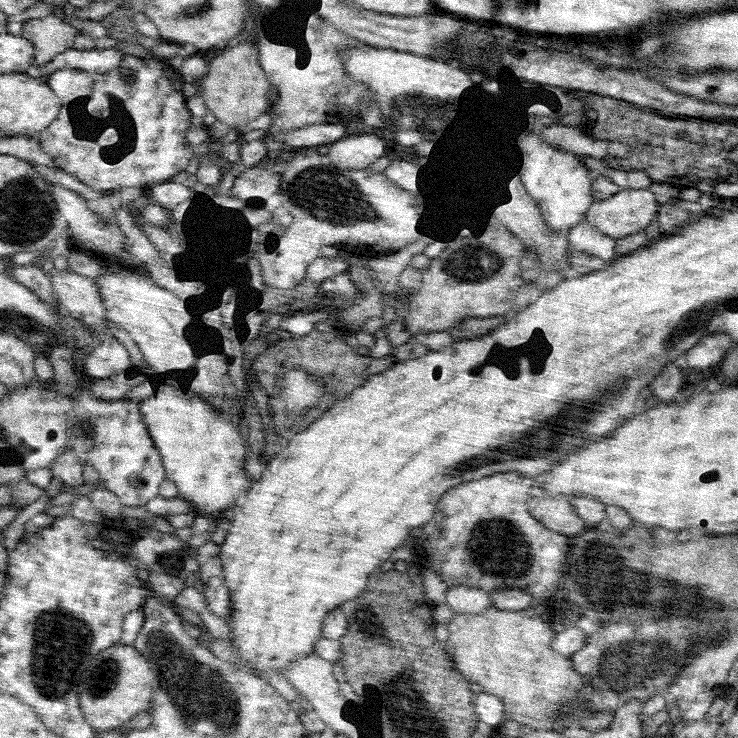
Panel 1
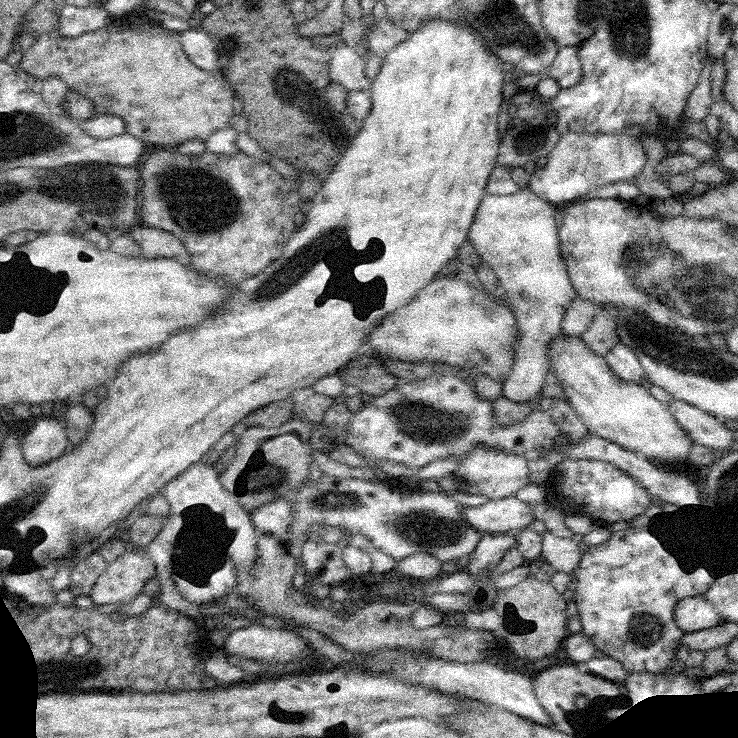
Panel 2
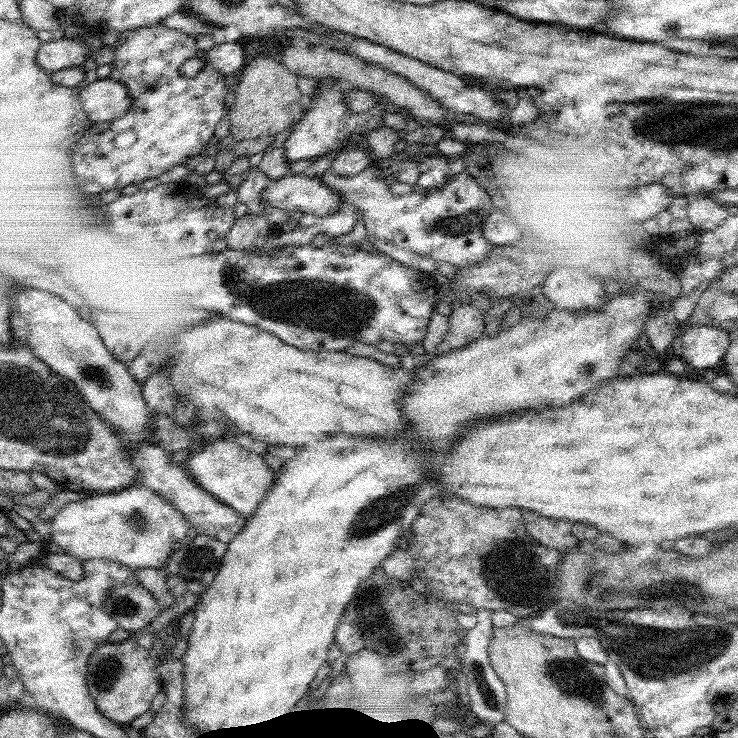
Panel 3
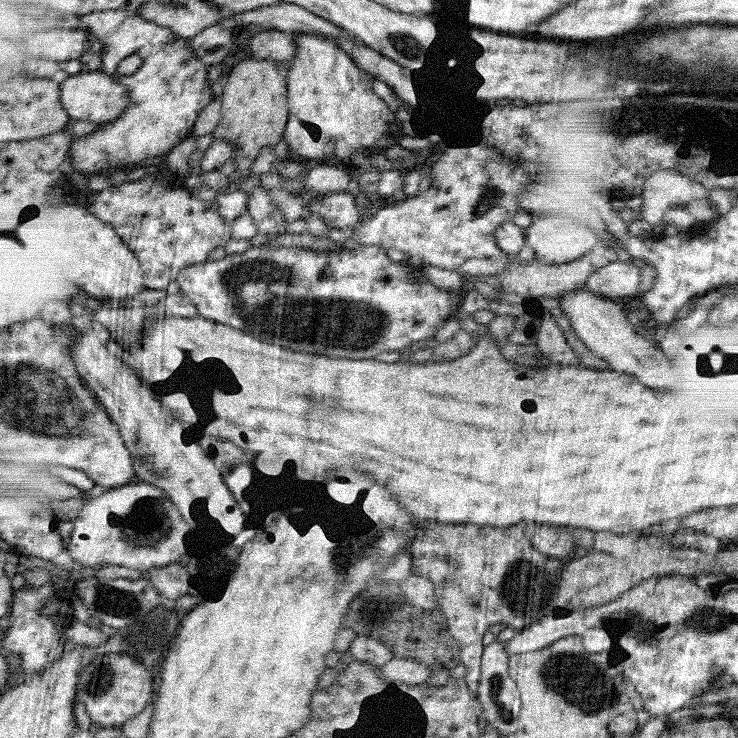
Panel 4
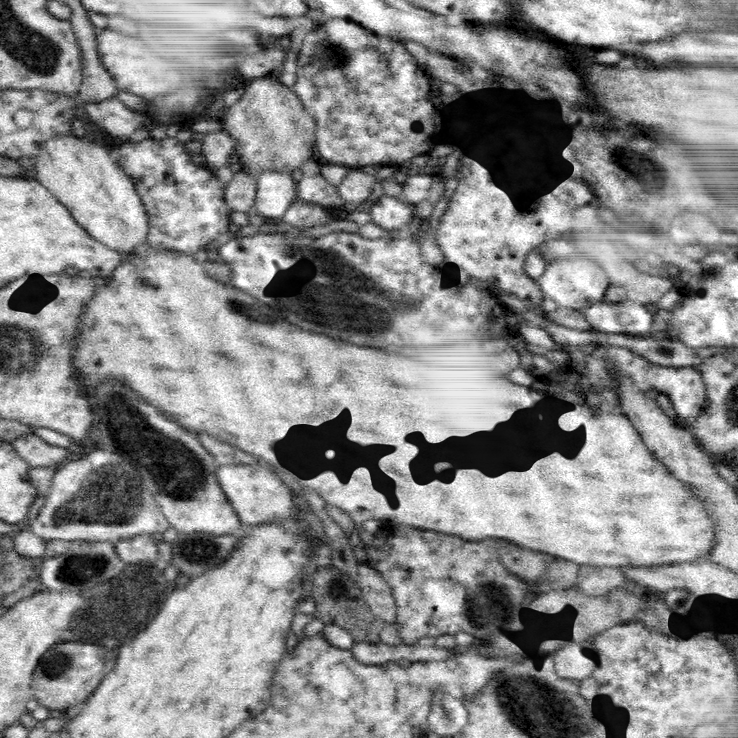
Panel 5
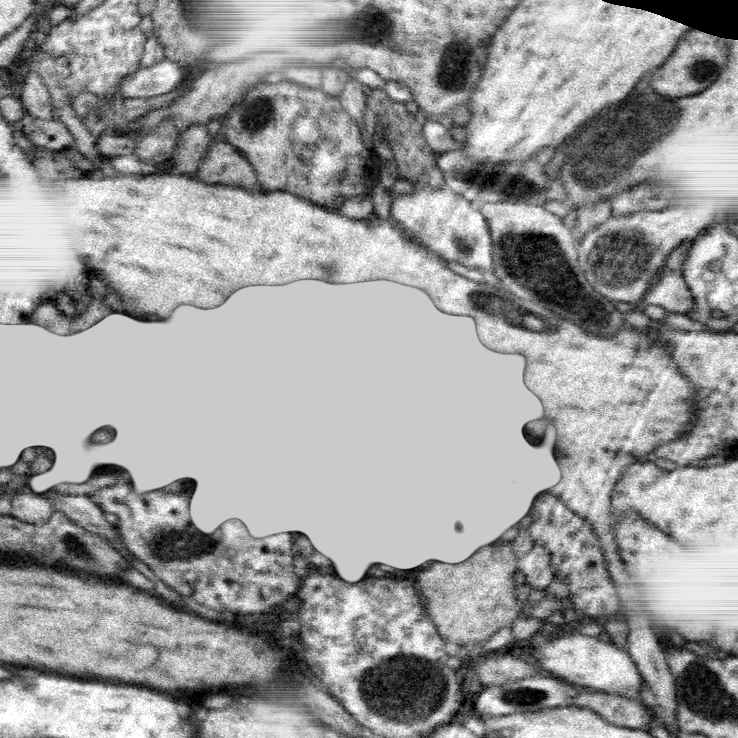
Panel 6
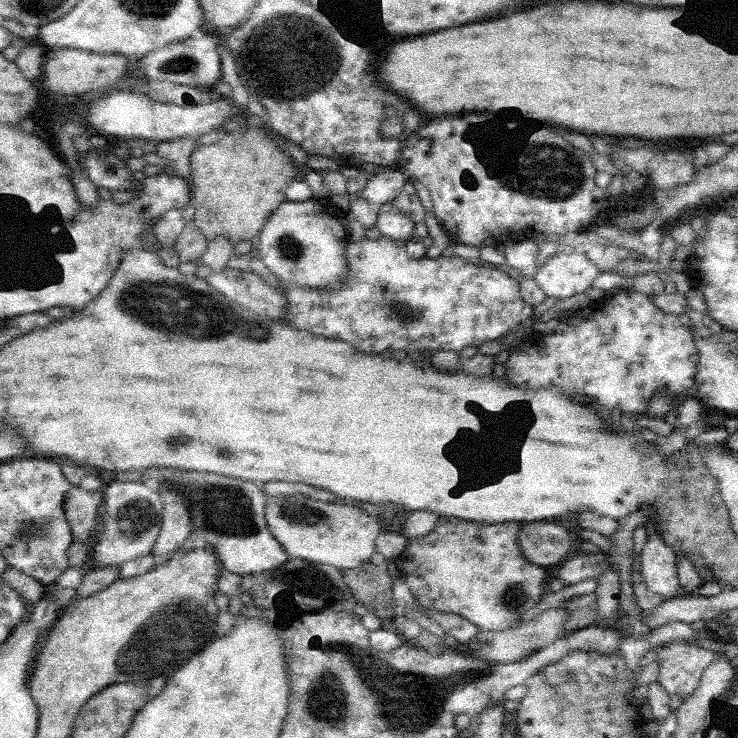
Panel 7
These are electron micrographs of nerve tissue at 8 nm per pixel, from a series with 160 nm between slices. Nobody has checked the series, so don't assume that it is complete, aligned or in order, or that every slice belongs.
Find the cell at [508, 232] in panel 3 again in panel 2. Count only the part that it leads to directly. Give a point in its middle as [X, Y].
[272, 516]

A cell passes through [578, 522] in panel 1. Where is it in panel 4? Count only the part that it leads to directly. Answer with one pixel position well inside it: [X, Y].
[553, 543]

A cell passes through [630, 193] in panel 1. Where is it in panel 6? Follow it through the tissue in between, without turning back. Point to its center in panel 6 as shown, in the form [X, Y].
[32, 509]

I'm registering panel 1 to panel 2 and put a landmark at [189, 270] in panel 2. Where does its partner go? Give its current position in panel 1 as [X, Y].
[528, 495]

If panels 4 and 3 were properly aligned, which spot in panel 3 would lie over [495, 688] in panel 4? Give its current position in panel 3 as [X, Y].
[481, 672]

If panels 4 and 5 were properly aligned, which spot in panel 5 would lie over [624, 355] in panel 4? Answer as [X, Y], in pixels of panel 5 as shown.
[623, 394]

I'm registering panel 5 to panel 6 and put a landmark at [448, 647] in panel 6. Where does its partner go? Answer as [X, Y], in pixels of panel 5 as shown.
[288, 93]

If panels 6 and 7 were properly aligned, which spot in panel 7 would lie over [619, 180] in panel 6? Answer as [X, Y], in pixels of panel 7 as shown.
[149, 598]

